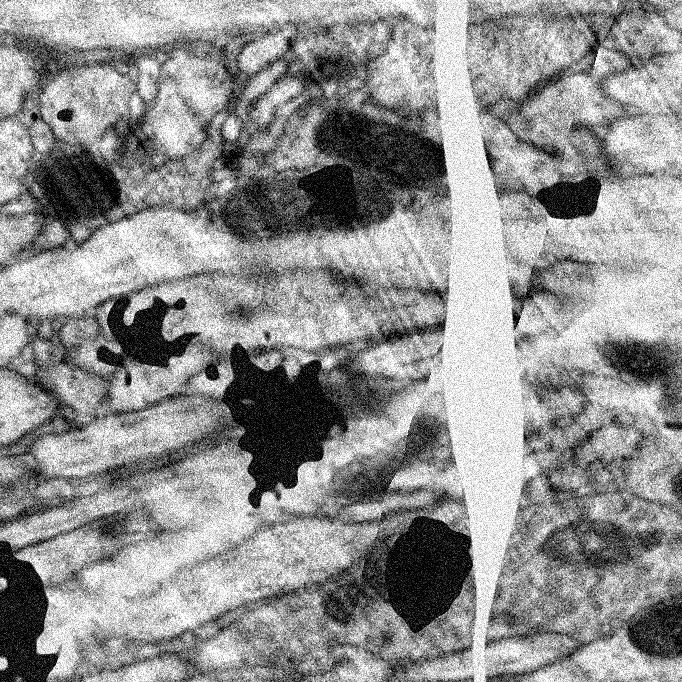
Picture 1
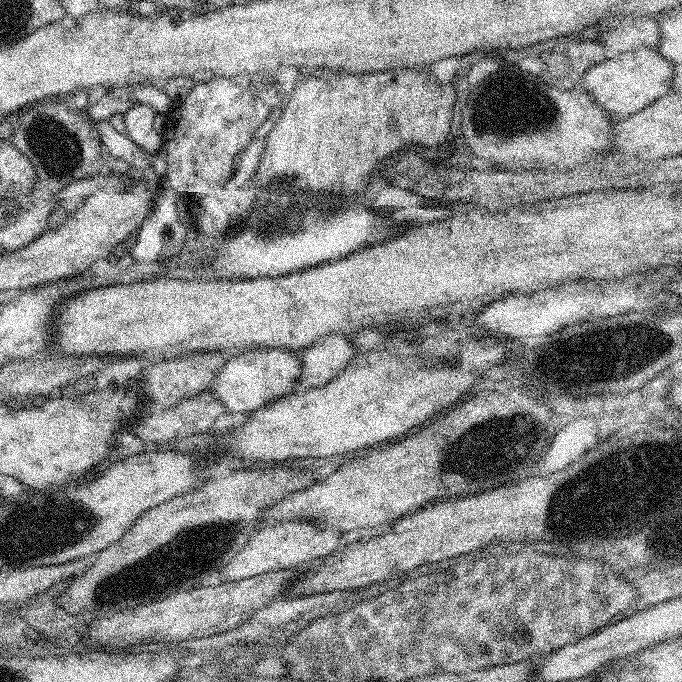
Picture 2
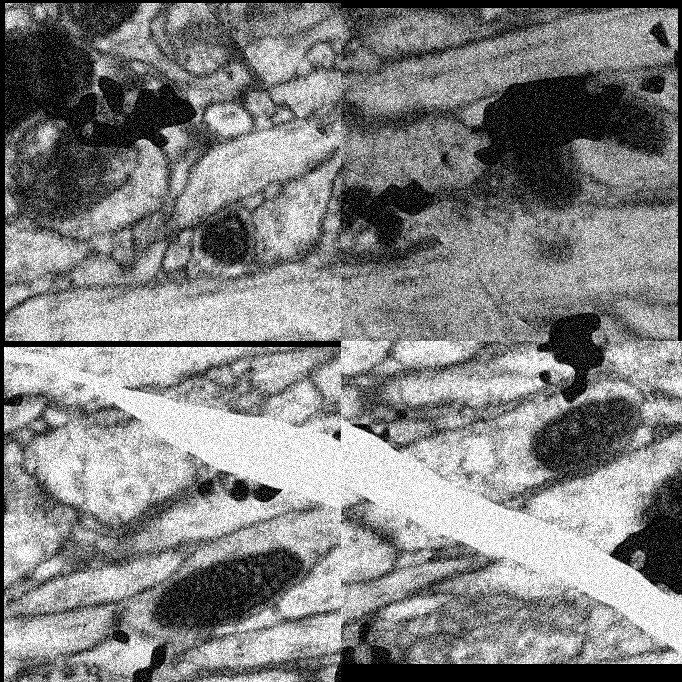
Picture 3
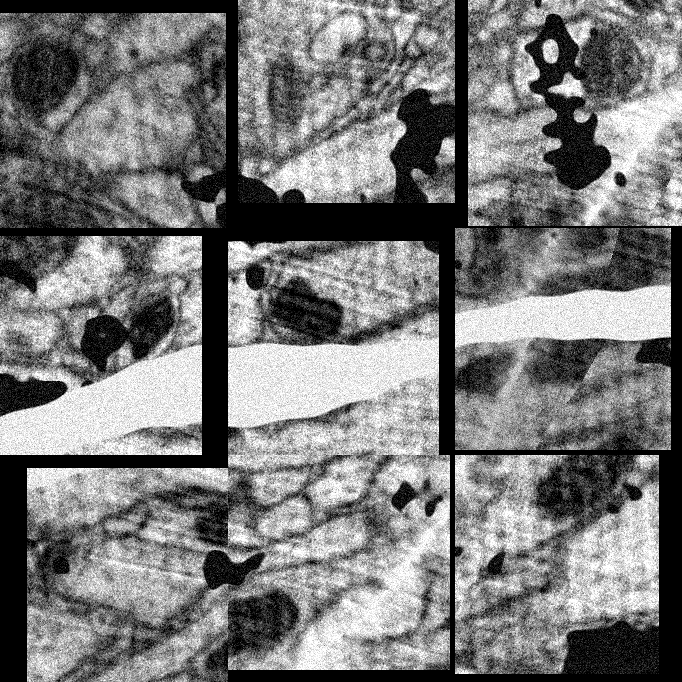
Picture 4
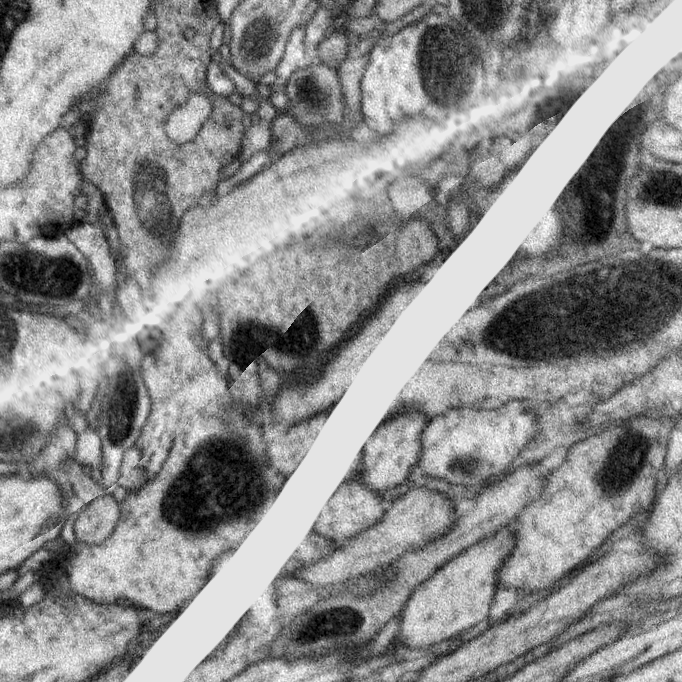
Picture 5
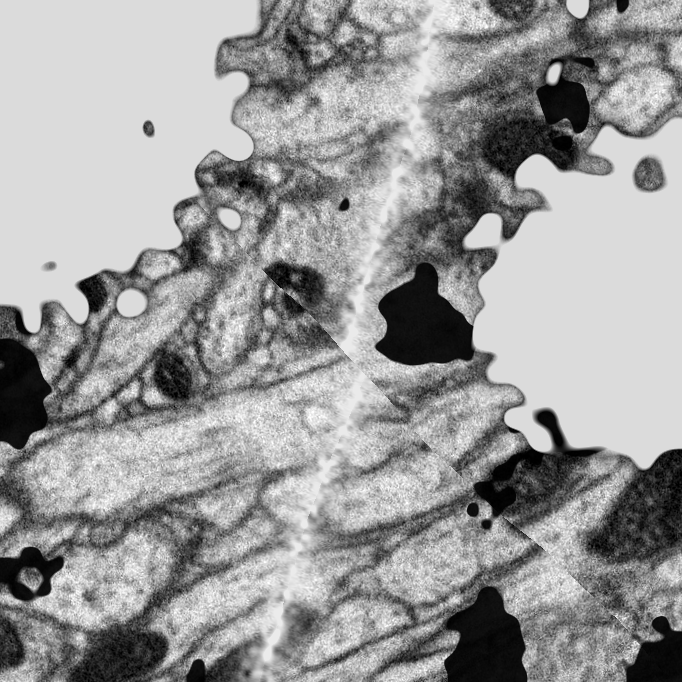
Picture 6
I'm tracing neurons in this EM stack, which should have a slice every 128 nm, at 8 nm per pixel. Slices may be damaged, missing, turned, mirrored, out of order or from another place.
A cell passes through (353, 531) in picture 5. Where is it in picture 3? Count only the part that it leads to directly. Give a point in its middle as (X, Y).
(304, 401)

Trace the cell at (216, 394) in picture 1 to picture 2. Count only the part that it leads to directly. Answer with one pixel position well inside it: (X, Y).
(331, 357)

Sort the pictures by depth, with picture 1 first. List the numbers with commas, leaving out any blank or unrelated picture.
1, 2, 6, 3, 4, 5

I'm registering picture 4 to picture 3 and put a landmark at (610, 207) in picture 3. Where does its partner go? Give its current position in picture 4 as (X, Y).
(602, 248)

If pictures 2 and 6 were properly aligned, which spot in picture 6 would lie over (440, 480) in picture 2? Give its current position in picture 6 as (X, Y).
(473, 544)

